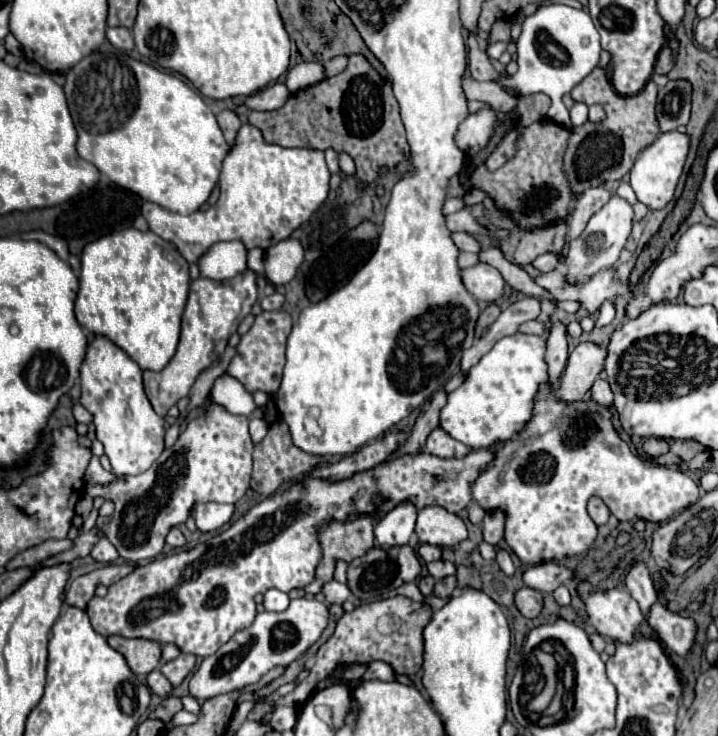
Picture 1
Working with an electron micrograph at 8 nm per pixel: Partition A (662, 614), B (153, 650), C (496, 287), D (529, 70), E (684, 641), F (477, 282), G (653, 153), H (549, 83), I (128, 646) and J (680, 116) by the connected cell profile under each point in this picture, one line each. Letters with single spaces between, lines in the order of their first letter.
A E
B I
C F
D H
G
J

